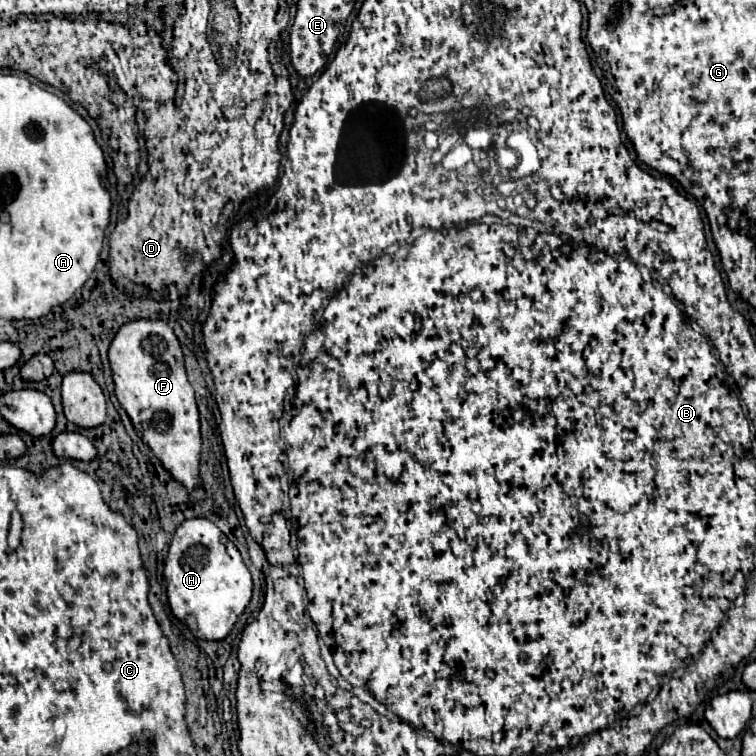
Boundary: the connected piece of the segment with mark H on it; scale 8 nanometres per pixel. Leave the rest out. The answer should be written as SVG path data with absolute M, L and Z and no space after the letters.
M208 518L184 520L176 528L168 548L164 578L172 614L182 622L194 620L194 636L202 640L224 640L252 596L250 570L238 548Z

